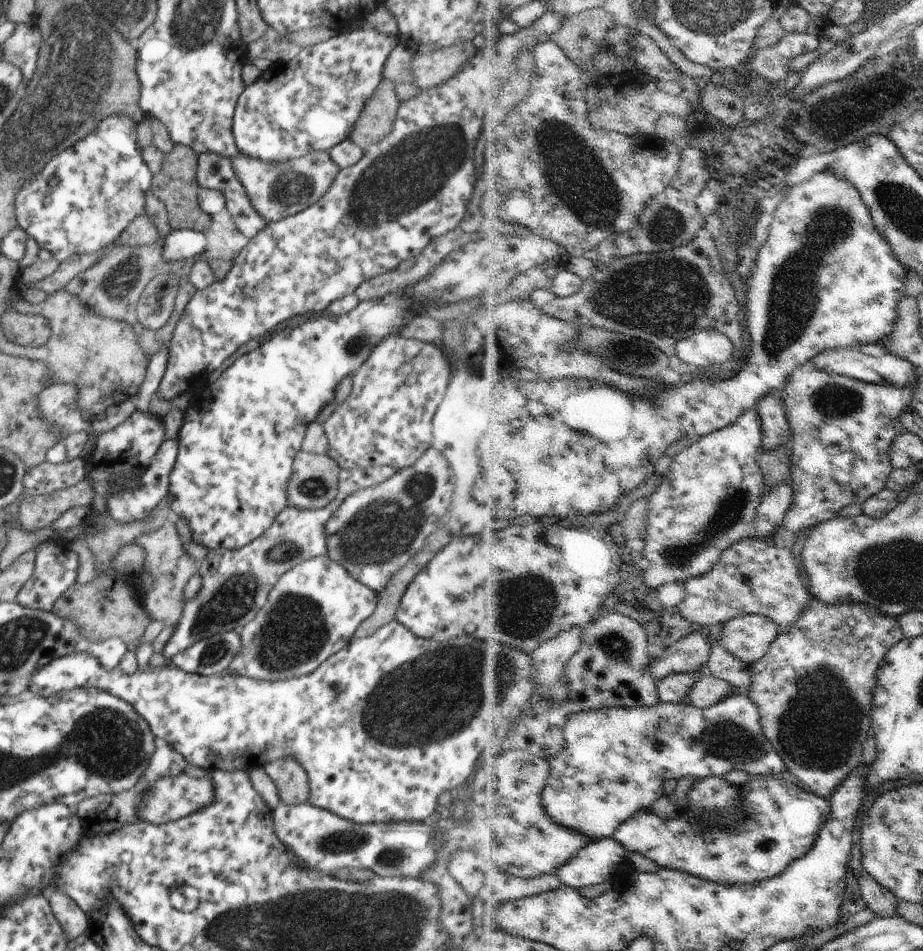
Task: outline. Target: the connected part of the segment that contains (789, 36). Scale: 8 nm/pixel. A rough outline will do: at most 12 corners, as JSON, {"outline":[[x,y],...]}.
{"outline":[[785,33],[776,45],[755,52],[748,78],[772,86],[788,80],[799,56],[818,50],[821,37]]}

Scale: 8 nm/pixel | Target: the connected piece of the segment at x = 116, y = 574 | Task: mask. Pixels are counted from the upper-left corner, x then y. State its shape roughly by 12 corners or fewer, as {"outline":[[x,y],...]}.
{"outline":[[119,522],[88,542],[97,570],[51,611],[90,641],[140,641],[146,595],[115,568]]}

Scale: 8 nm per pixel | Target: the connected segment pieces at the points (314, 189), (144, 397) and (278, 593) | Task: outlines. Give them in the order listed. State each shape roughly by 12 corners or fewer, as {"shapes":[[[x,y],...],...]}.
{"shapes":[[[327,152],[231,162],[266,223],[316,204],[340,168]],[[168,346],[152,356],[136,394],[138,409],[149,412],[169,355]],[[328,556],[286,571],[224,674],[285,681],[354,639],[378,593]]]}

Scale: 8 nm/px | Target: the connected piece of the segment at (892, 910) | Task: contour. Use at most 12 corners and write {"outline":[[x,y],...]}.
{"outline":[[874,875],[859,876],[860,904],[897,917],[899,898]]}

